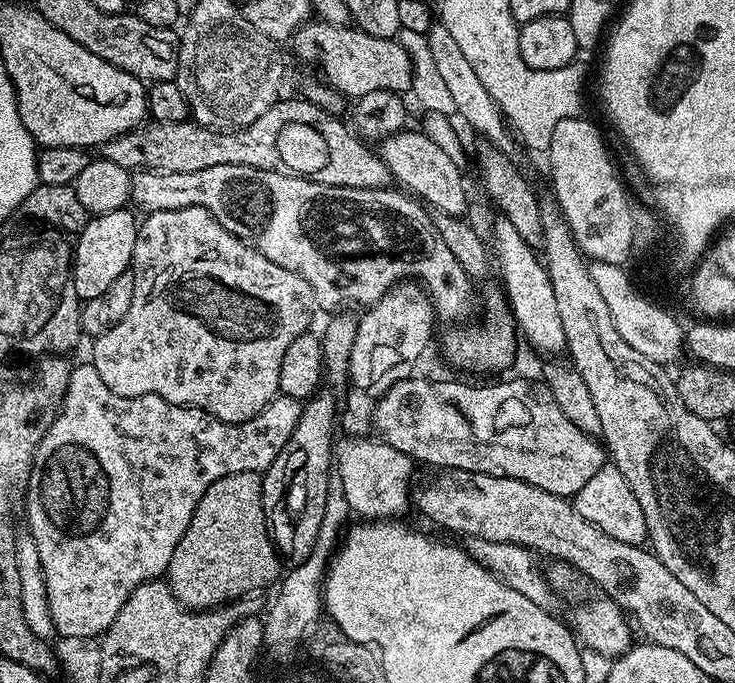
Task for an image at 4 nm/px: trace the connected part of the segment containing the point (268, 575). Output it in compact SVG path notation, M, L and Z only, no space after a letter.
M239 472L218 478L202 494L202 502L182 534L182 542L170 558L166 582L178 602L189 610L219 608L242 596L268 588L281 579L282 557L268 533L262 502L262 476L258 472Z

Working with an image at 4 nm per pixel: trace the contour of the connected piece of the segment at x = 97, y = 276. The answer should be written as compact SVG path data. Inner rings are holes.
M123 207L101 216L92 216L80 229L72 254L72 285L81 302L98 298L98 294L103 294L111 286L114 278L131 269L138 216L135 216L135 211L128 211L127 207Z

